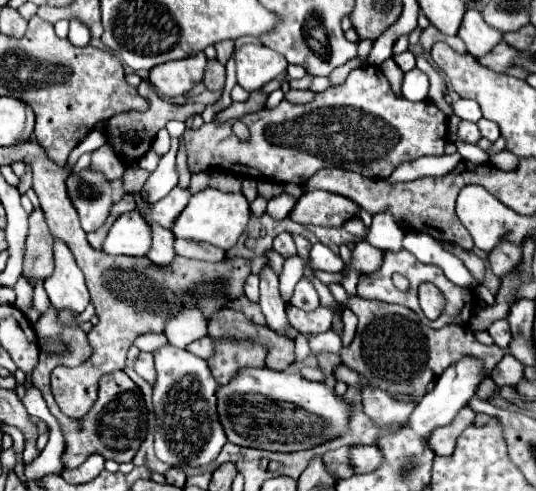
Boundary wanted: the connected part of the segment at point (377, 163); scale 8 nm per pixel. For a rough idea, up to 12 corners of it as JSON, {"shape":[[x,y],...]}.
{"shape":[[351,70],[309,104],[183,136],[189,170],[387,178],[443,156],[447,116]]}

